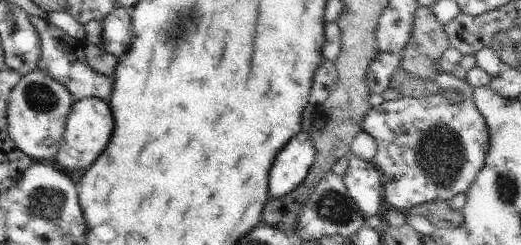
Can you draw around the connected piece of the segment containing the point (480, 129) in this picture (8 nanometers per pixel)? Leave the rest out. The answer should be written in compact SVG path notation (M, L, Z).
M438 73L435 81L443 91L456 91L462 95L457 103L451 103L442 93L421 98L400 98L388 100L365 115L361 130L369 133L377 143L374 164L382 174L384 202L391 208L409 215L413 207L431 203L431 201L449 202L455 195L468 193L477 173L485 165L489 150L489 131L485 117L473 101L473 87L466 80L456 79L452 74Z

